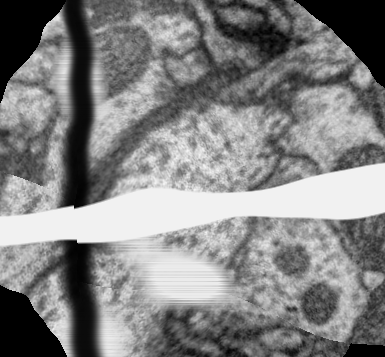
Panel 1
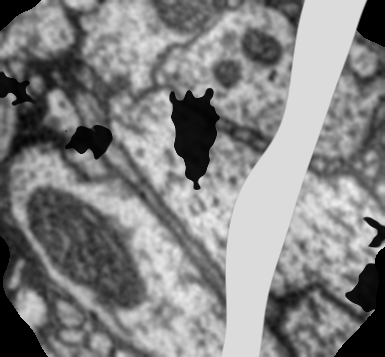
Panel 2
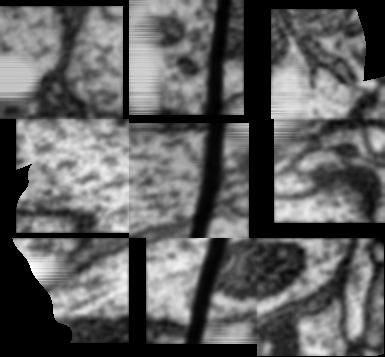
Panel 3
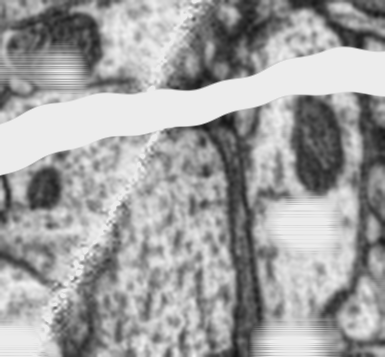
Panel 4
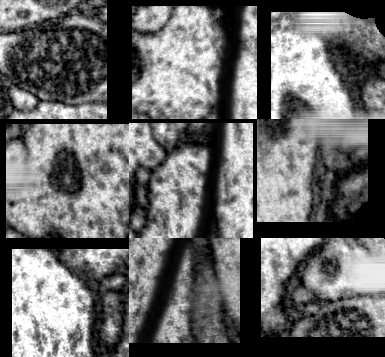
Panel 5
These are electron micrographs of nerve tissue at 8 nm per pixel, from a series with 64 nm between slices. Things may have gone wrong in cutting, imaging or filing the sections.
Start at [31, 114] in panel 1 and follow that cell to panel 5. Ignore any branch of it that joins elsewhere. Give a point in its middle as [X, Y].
[344, 268]

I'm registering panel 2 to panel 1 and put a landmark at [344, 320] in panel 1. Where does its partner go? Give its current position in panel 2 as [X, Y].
[271, 20]

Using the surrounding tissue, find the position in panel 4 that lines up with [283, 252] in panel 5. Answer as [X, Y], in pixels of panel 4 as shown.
[305, 287]

